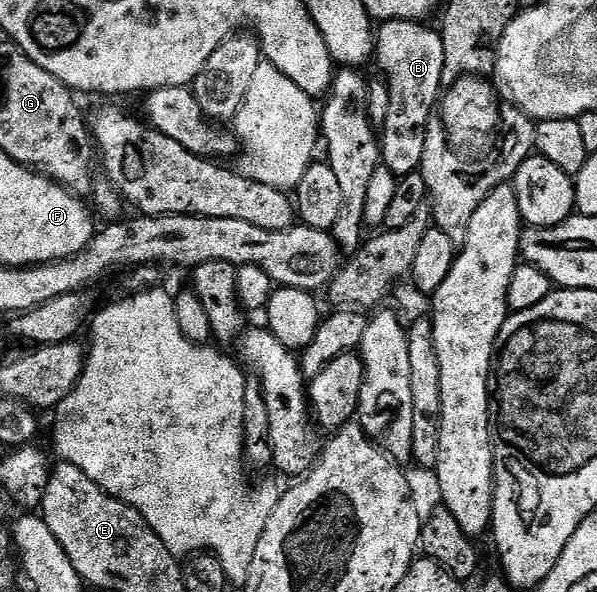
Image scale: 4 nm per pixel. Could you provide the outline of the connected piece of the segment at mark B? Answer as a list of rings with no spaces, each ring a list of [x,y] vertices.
[[[385,20],[378,25],[377,31],[373,36],[373,60],[374,63],[379,63],[379,68],[382,79],[389,86],[389,118],[385,118],[383,127],[381,129],[381,139],[379,142],[379,154],[381,157],[382,167],[388,168],[395,176],[408,176],[411,172],[420,171],[422,166],[422,155],[429,149],[429,142],[427,142],[427,123],[431,120],[431,115],[435,116],[437,112],[437,105],[441,100],[441,93],[444,91],[445,85],[443,83],[443,71],[445,70],[445,46],[443,45],[443,37],[438,31],[435,32],[431,28],[426,28],[426,23],[417,20]]]

